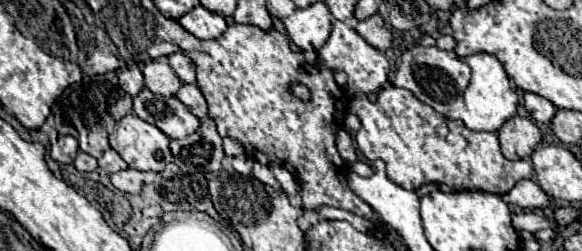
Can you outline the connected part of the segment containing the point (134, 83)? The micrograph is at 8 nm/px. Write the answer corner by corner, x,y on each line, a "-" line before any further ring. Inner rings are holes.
137,65
119,69
119,75
117,75
117,77
119,77
121,89
125,89
125,93
129,93
131,97
135,97
135,95
145,87
145,83
143,83
143,73
139,71

